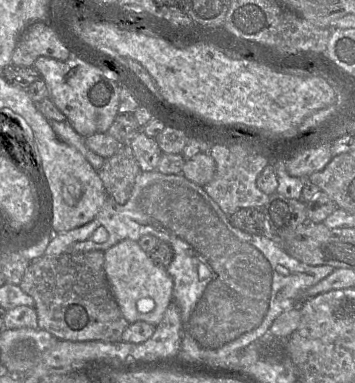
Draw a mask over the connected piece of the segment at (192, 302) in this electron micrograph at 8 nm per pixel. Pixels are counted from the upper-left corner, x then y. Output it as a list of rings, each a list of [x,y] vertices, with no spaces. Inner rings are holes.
[[[157,170],[150,172],[142,171],[136,177],[129,198],[124,204],[117,203],[115,200],[113,200],[113,198],[109,197],[107,194],[107,199],[104,205],[92,221],[66,232],[54,233],[54,236],[48,244],[44,255],[57,256],[62,253],[87,252],[94,250],[100,250],[105,252],[107,249],[124,239],[138,241],[144,235],[153,235],[160,241],[169,243],[174,250],[173,259],[166,269],[173,279],[173,302],[175,302],[178,305],[181,313],[182,342],[181,350],[178,354],[182,355],[188,360],[198,360],[204,362],[206,360],[214,360],[216,358],[226,357],[231,352],[238,352],[243,350],[252,342],[255,342],[262,336],[267,335],[269,333],[269,329],[273,321],[281,313],[292,307],[299,306],[299,304],[302,303],[303,291],[327,277],[334,270],[334,268],[329,265],[313,266],[303,263],[290,256],[280,246],[279,243],[275,242],[268,236],[263,234],[249,234],[238,228],[235,228],[230,223],[229,217],[222,211],[219,205],[207,194],[203,187],[189,181],[182,174],[163,174],[158,172]],[[99,226],[103,226],[108,231],[108,239],[102,243],[96,243],[92,240],[92,234]]]

